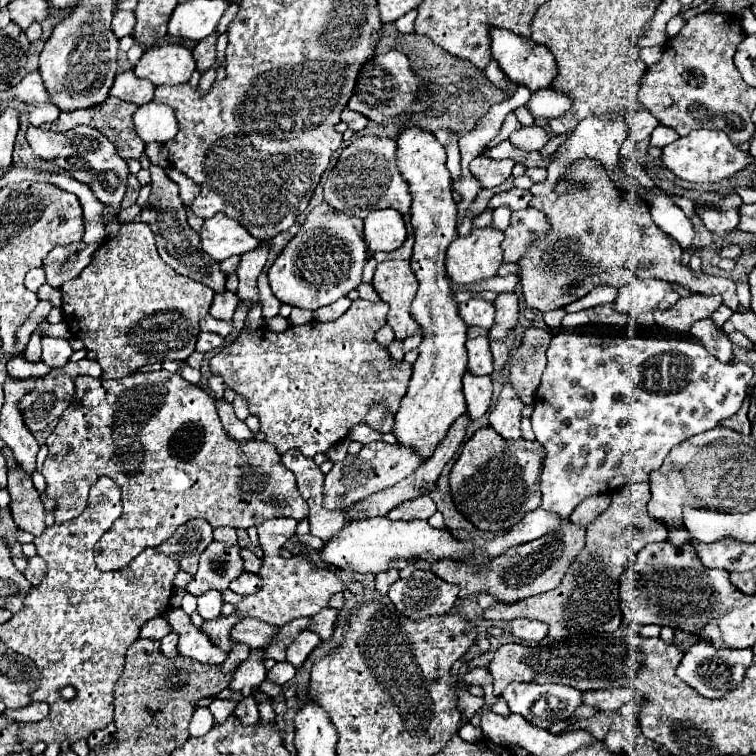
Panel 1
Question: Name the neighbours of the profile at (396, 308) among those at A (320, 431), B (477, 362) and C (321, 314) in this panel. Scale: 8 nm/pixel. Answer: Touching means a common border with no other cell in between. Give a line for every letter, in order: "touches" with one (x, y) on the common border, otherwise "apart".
A: touches (387, 310)
B: apart
C: apart

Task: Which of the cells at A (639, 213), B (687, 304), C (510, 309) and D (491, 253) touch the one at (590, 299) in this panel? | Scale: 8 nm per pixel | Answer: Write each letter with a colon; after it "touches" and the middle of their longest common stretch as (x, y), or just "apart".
A: touches (590, 291)
B: apart
C: apart
D: apart

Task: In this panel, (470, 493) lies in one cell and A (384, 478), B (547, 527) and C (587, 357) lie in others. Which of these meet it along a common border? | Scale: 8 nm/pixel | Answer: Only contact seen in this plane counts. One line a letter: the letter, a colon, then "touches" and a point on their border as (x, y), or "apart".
A: apart
B: touches (522, 518)
C: touches (541, 470)

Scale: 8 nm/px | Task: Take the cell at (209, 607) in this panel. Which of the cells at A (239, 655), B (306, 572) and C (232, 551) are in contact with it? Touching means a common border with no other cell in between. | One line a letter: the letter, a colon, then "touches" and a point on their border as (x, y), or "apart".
A: apart
B: touches (213, 618)
C: touches (208, 591)

